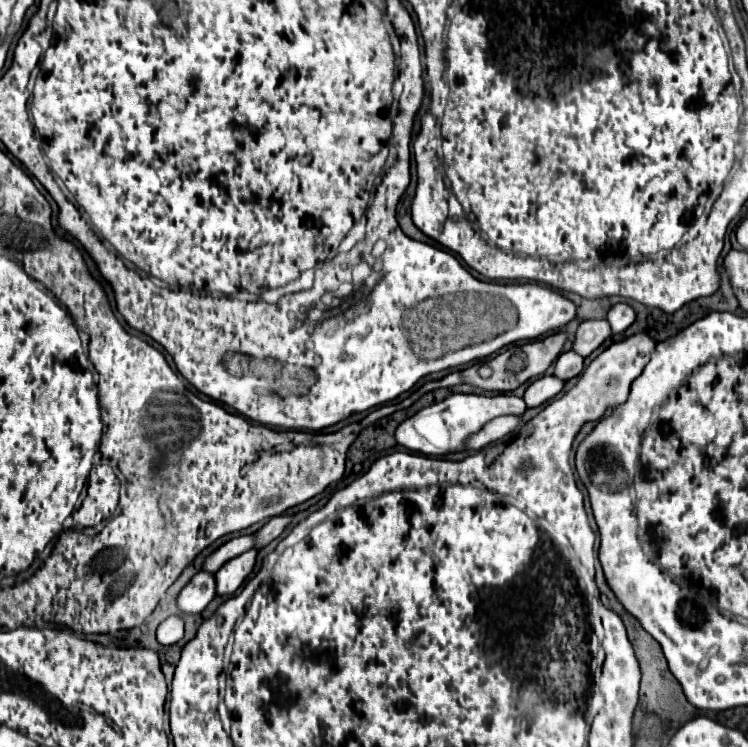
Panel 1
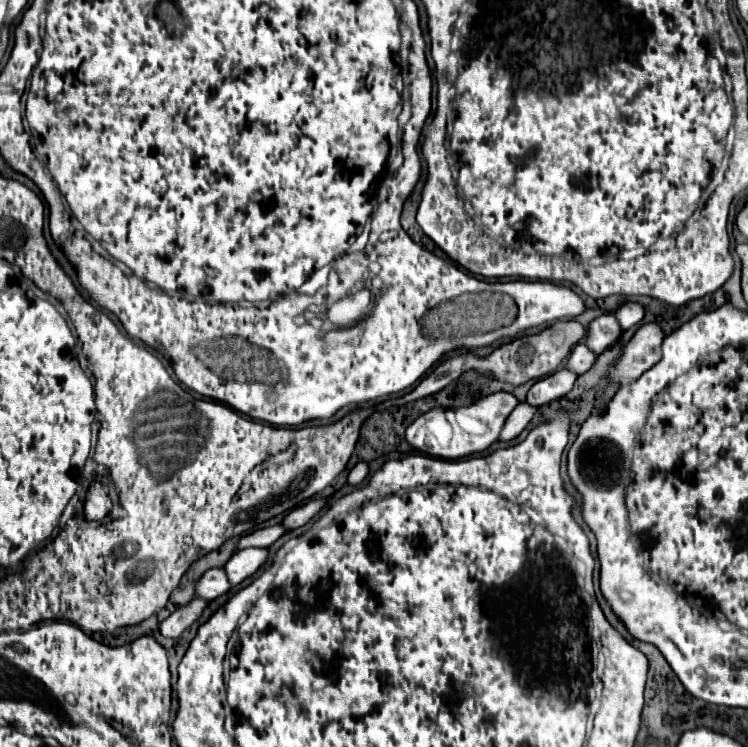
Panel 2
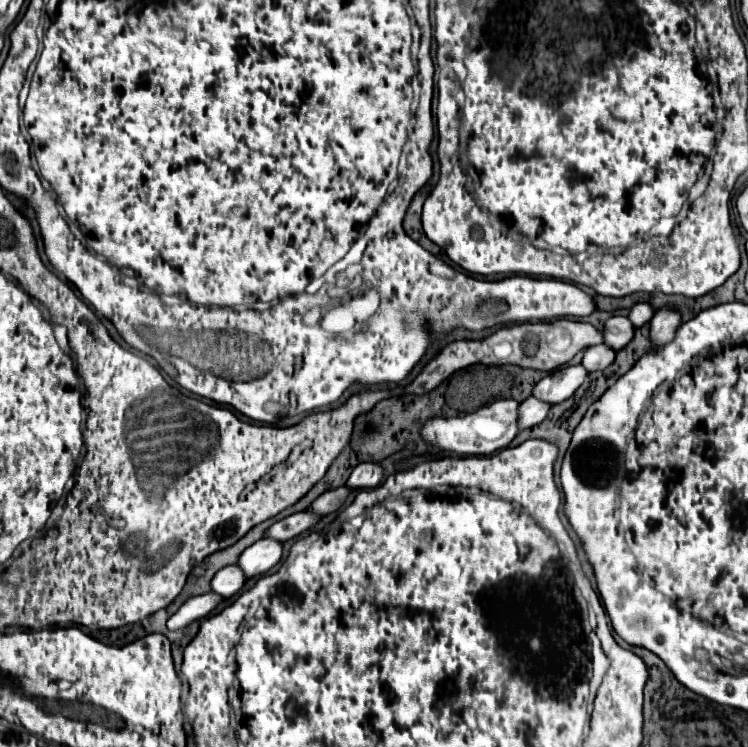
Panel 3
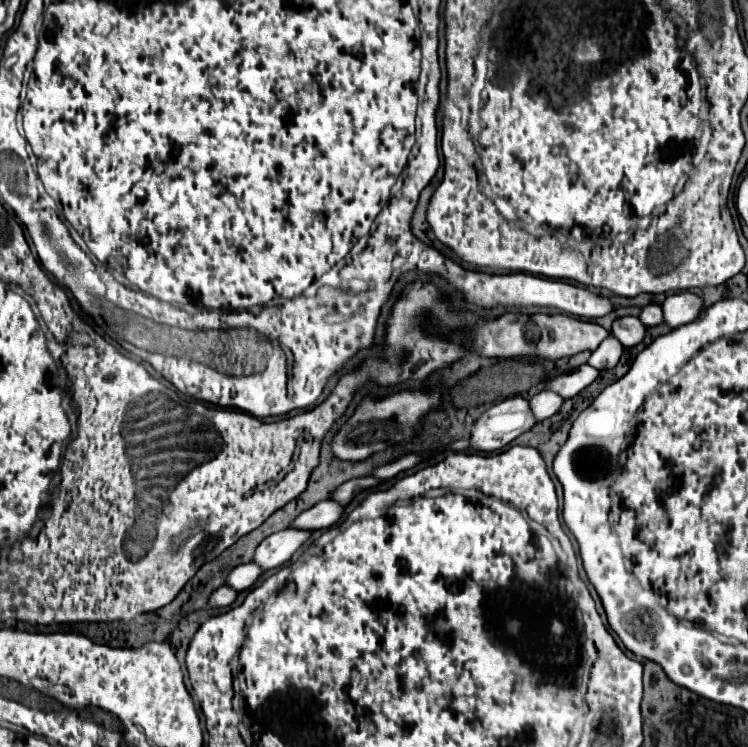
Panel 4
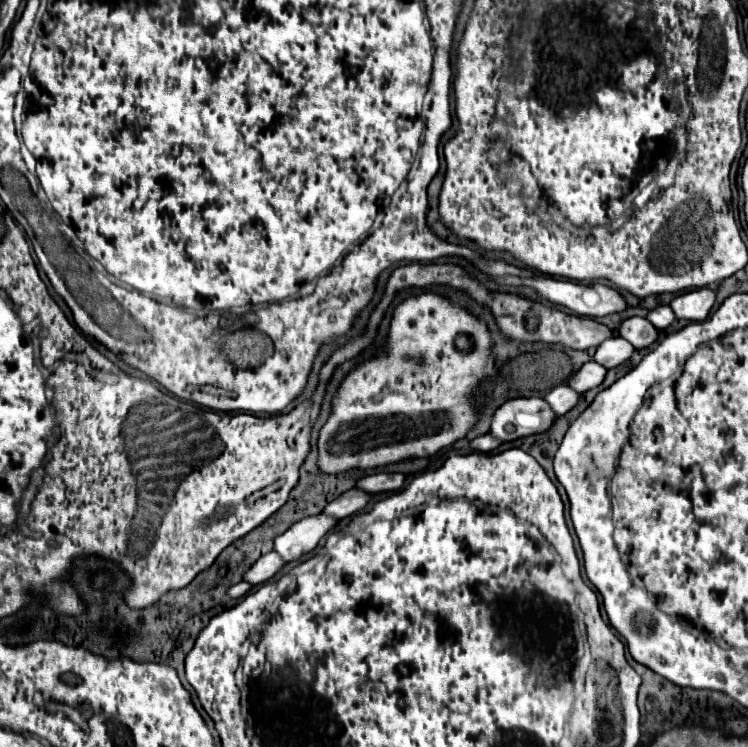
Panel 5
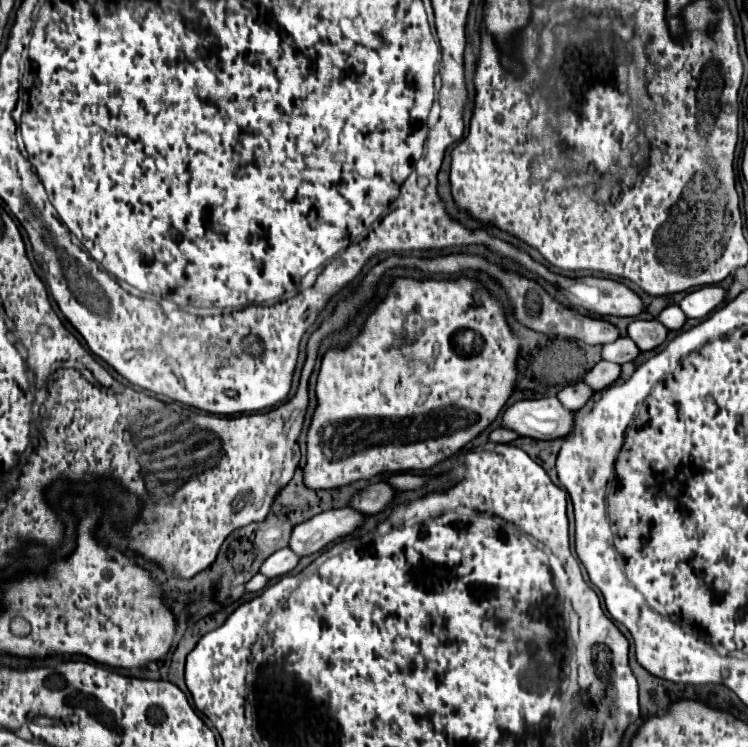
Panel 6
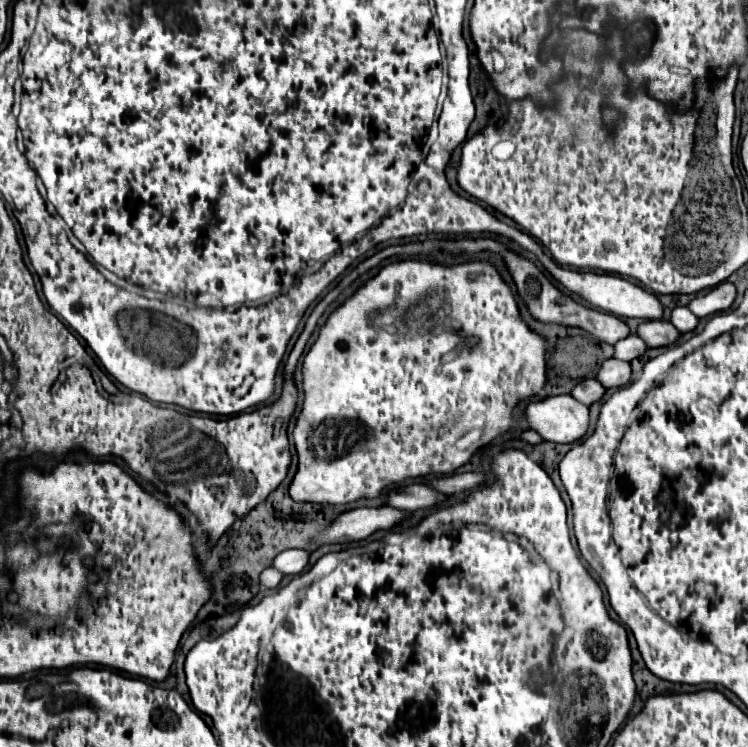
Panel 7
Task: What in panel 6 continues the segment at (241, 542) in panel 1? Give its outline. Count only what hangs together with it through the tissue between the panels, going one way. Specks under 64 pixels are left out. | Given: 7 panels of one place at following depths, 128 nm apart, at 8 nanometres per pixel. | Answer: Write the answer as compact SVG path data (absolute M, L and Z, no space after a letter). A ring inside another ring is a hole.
M376 482L376 484L370 484L366 490L358 492L350 500L350 506L364 514L380 514L384 508L392 504L394 496L396 496L396 490L388 486L388 482Z

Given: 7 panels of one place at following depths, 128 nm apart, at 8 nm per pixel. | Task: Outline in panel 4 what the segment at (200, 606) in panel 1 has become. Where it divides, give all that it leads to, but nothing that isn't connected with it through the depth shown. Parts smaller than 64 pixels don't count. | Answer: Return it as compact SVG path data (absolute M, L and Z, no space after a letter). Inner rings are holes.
M256 562L240 564L240 566L236 566L236 568L230 572L230 576L228 576L228 586L236 588L238 592L240 592L240 590L246 590L246 588L250 588L250 586L260 578L262 572L264 572L264 570L262 570Z

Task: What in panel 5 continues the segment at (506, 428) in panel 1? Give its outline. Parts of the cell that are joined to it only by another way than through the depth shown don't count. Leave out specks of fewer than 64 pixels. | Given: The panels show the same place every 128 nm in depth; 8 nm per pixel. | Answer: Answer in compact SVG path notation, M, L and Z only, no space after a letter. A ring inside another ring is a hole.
M564 384L564 386L552 388L544 398L548 400L548 404L552 406L552 410L554 410L558 416L564 416L566 412L570 412L570 410L578 404L580 394L578 394L576 390L572 390L570 386Z

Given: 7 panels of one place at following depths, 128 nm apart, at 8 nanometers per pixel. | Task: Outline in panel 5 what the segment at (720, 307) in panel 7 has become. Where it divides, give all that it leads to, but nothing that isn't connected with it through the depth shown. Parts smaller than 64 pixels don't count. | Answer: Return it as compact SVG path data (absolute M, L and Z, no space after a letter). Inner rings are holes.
M700 288L700 290L690 290L670 302L674 314L684 320L704 320L716 300L716 292L710 288Z

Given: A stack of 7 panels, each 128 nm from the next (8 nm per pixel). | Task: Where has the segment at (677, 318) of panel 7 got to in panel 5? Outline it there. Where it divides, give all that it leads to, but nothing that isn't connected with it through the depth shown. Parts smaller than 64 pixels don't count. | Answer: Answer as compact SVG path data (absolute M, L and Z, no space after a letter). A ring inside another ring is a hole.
M658 306L648 314L648 320L658 328L658 330L666 330L672 322L674 322L674 312L670 306Z

